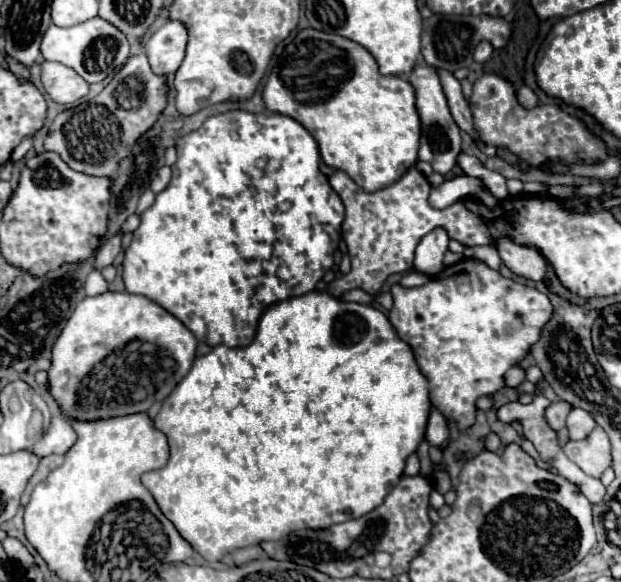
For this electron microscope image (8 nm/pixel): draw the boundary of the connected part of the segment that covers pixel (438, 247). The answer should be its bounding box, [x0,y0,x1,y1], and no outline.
[414,228,450,276]

